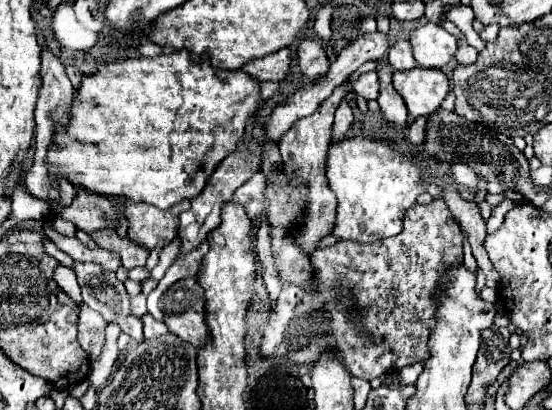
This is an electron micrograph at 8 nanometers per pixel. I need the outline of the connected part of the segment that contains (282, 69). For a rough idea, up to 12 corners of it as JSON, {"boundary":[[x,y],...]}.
{"boundary":[[288,48],[250,60],[242,70],[258,78],[280,82],[290,72]]}

